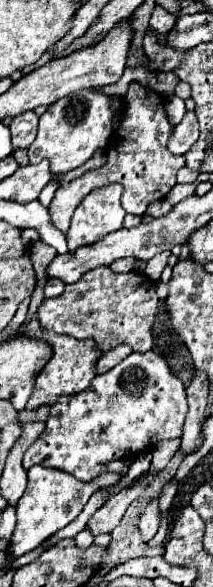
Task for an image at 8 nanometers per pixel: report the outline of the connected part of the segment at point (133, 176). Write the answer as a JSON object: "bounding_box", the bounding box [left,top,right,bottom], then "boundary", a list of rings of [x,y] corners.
{"bounding_box":[50,83,186,233],"boundary":[[[132,83],[128,93],[124,95],[124,119],[120,129],[114,133],[114,137],[108,143],[108,159],[106,165],[88,171],[82,177],[62,185],[52,203],[50,203],[50,217],[52,223],[62,231],[67,233],[70,226],[70,219],[74,209],[78,207],[80,199],[86,197],[92,189],[106,187],[110,183],[120,183],[124,187],[124,211],[142,217],[146,213],[146,207],[152,201],[164,199],[168,191],[176,185],[176,173],[180,167],[186,165],[184,157],[172,155],[166,147],[166,141],[172,133],[172,125],[166,117],[166,97],[142,87],[140,83]]]}

